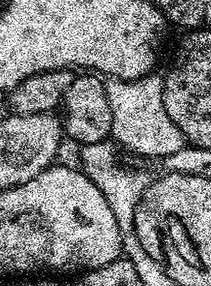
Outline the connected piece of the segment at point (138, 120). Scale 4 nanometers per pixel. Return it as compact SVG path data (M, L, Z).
M149 73L140 79L109 78L106 82L106 97L110 97L111 138L117 144L122 143L128 150L156 161L162 161L170 153L178 153L178 149L186 145L183 133L166 113L163 78L159 74Z

